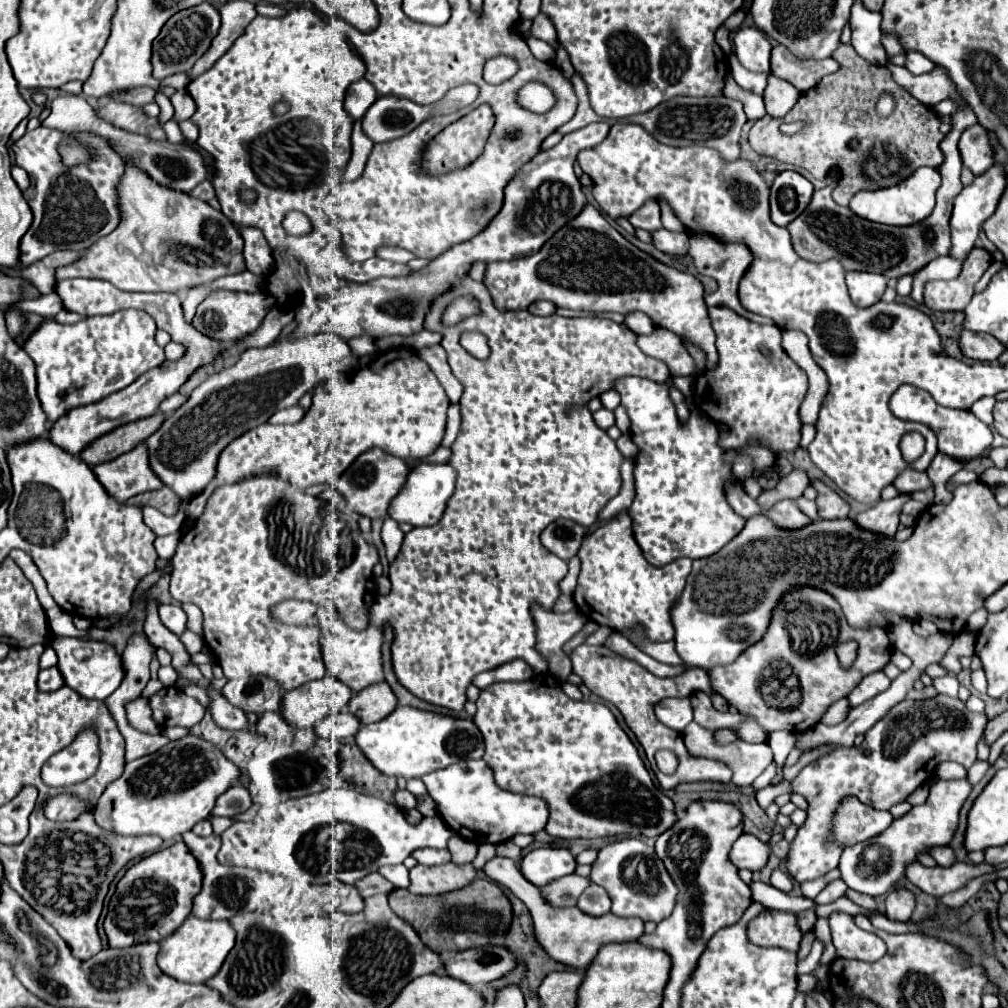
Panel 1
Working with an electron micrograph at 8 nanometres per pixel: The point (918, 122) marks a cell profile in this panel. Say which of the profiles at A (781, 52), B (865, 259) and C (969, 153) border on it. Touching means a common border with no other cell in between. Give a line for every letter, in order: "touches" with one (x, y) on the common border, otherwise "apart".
A: touches (825, 75)
B: touches (835, 201)
C: apart

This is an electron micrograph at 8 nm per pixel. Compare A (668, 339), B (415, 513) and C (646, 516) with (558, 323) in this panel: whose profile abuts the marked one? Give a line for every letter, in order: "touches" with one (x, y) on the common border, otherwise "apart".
A: touches (652, 356)
B: touches (446, 502)
C: touches (640, 377)

